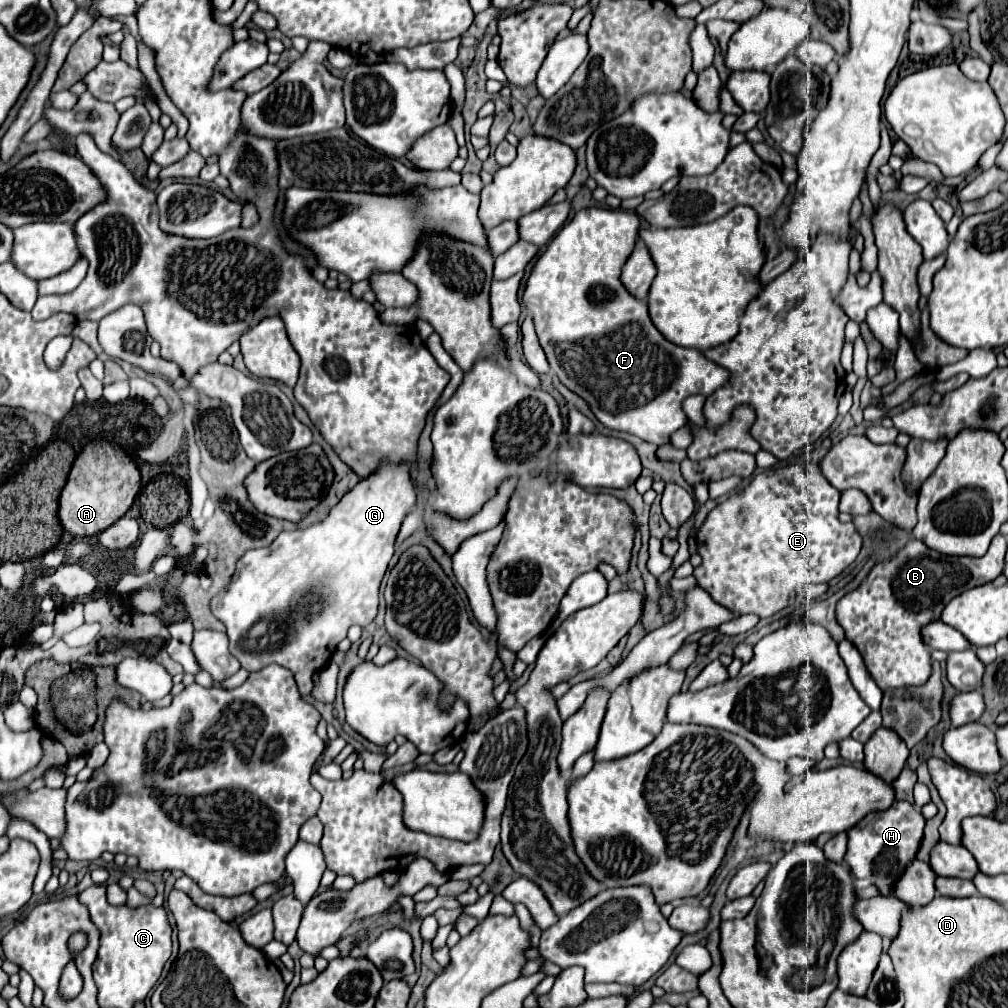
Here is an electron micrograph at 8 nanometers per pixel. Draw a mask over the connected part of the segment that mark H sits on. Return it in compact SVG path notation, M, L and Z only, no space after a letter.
M895 801L887 811L867 815L861 823L847 831L847 853L845 863L855 879L869 879L879 889L879 895L887 897L893 893L895 881L907 869L907 863L915 861L925 829L925 817L917 807L905 801Z

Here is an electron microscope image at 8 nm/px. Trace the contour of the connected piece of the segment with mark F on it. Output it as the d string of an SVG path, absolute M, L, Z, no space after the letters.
M591 207L575 213L553 237L529 273L523 305L533 313L533 323L553 373L569 391L587 401L605 427L637 435L655 445L665 445L671 441L673 431L689 423L683 401L693 393L713 393L727 383L727 371L705 359L703 353L667 341L651 323L647 301L635 299L623 287L621 269L635 249L637 237L639 217L633 211Z

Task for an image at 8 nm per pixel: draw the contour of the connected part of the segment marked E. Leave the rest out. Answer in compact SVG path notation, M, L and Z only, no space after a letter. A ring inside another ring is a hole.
M817 465L771 467L757 473L743 491L731 495L707 515L697 533L703 563L693 575L715 603L739 615L775 615L785 609L807 583L829 581L857 559L863 539L853 523L839 521L839 495L841 491L827 483Z

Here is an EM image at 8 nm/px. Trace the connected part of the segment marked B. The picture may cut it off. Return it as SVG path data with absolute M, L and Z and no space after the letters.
M995 535L983 557L939 555L919 539L911 539L893 557L879 561L857 589L839 599L837 623L843 627L845 639L861 653L869 675L881 691L927 683L927 677L931 677L931 653L923 643L921 629L939 621L943 607L953 597L1001 575L1005 549L1003 535Z

